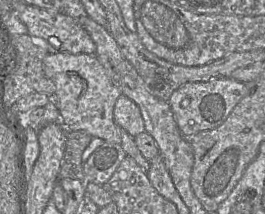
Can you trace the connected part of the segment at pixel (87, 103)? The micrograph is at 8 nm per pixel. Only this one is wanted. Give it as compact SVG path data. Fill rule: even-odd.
M69 52L48 54L43 60L43 71L46 77L55 84L55 93L51 99L57 106L61 115L61 122L67 131L84 131L92 137L101 138L105 142L121 144L121 127L114 120L114 107L122 92L112 82L96 55Z

